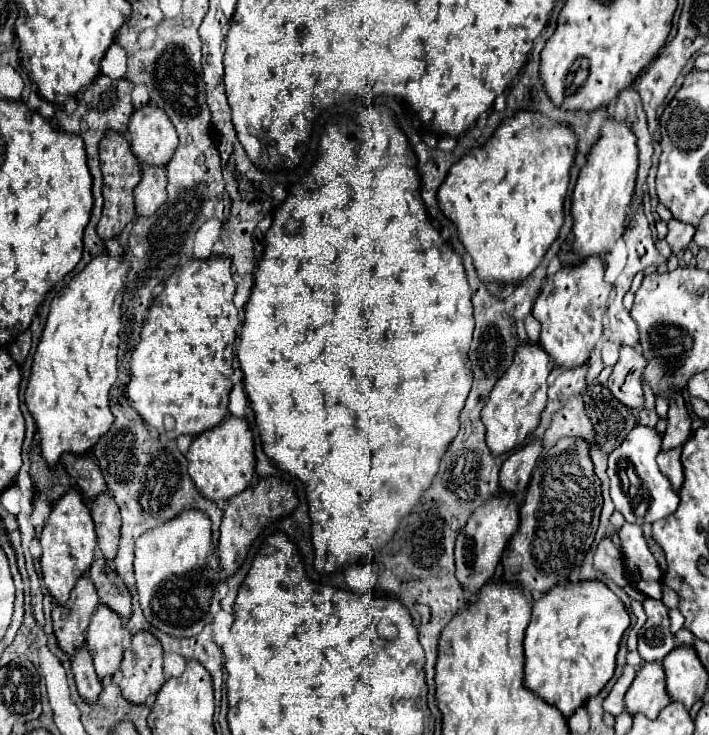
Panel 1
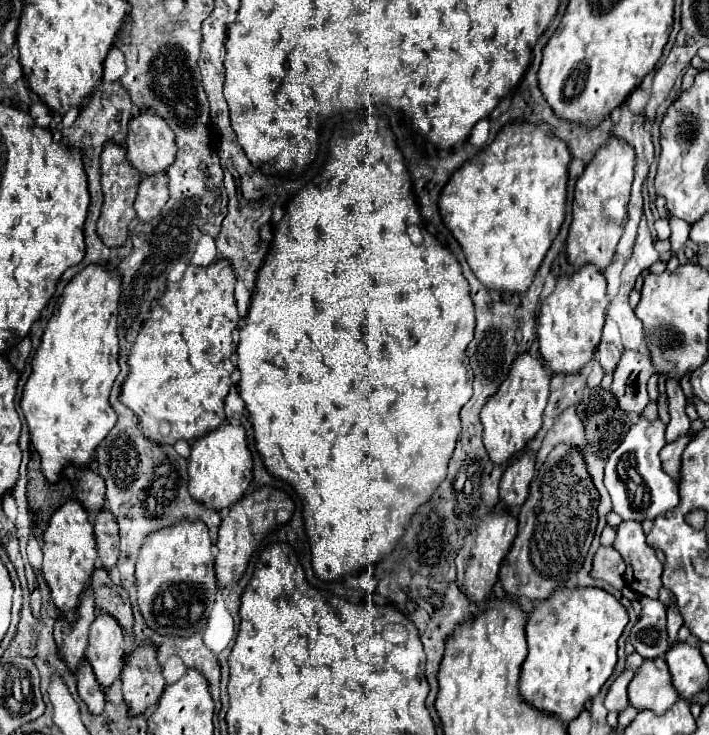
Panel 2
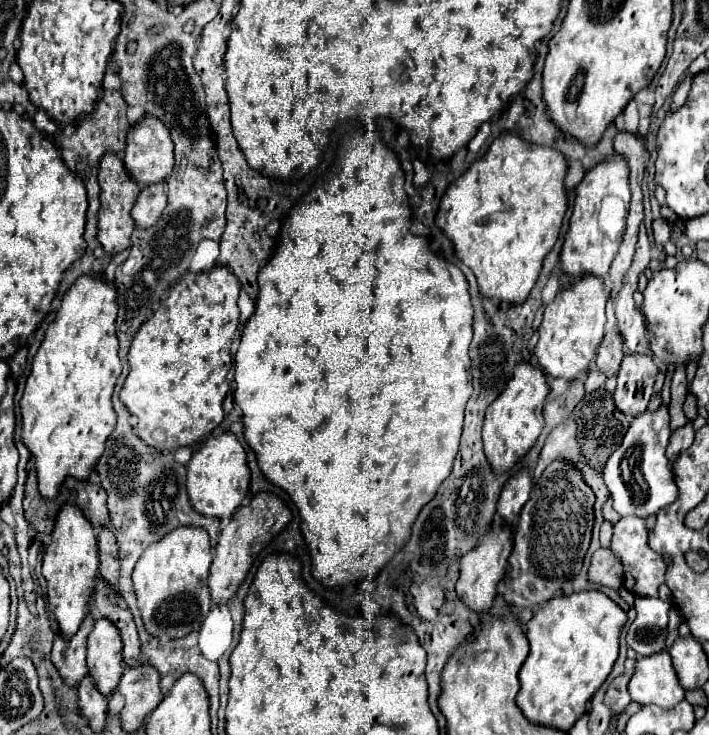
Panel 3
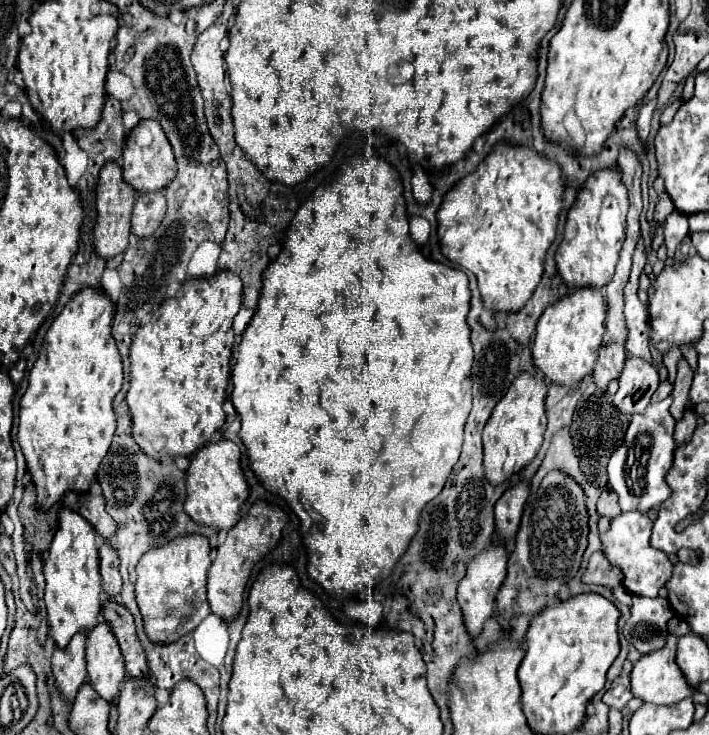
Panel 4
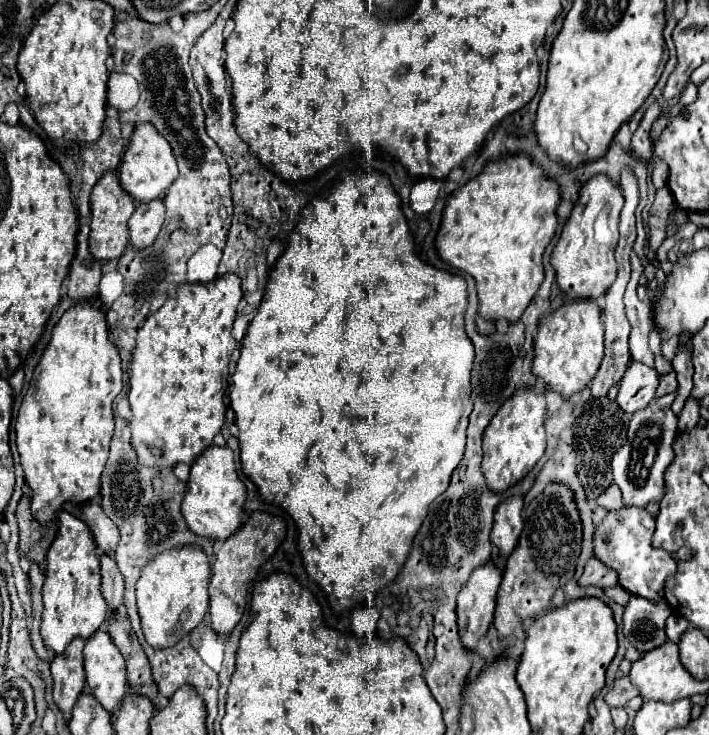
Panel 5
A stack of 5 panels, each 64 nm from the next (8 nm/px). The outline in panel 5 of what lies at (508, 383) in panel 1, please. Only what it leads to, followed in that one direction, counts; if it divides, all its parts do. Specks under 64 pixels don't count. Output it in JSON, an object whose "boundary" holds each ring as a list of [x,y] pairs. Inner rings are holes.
{"boundary":[[[518,388],[494,414],[484,432],[484,460],[482,460],[482,474],[486,476],[486,484],[490,484],[494,492],[502,492],[508,486],[516,484],[540,460],[540,456],[546,450],[544,424],[546,424],[546,400],[544,394],[536,388]]]}

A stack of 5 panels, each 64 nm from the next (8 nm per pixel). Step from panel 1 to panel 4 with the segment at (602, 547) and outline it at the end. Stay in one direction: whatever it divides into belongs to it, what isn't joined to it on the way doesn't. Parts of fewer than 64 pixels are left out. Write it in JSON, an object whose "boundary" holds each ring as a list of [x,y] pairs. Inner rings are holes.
{"boundary":[[[596,550],[590,556],[590,564],[584,574],[584,582],[586,584],[602,584],[602,586],[614,590],[614,588],[622,586],[622,570],[618,566],[610,564],[610,560],[606,558],[606,554],[602,550]]]}

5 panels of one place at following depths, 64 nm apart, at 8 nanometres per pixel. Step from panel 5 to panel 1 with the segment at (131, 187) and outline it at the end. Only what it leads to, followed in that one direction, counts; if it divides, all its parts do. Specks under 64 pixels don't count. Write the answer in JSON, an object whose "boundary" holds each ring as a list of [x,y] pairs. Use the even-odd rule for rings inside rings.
{"boundary":[[[156,104],[134,110],[128,124],[128,136],[140,164],[168,164],[178,144],[170,118],[166,118],[166,112]]]}

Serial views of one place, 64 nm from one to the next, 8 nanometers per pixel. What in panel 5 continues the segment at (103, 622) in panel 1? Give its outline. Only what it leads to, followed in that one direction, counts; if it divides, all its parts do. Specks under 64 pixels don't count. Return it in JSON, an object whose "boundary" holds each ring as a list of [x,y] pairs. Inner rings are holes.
{"boundary":[[[100,628],[84,646],[86,684],[98,702],[112,712],[126,694],[126,664],[110,634]]]}

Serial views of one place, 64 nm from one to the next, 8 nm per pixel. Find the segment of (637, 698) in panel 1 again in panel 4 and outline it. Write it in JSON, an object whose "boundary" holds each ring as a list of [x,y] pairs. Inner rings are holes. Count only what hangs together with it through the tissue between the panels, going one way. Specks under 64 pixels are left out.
{"boundary":[[[676,634],[668,636],[666,648],[650,652],[634,662],[632,670],[632,694],[642,702],[672,706],[690,694],[688,682],[676,668]]]}

